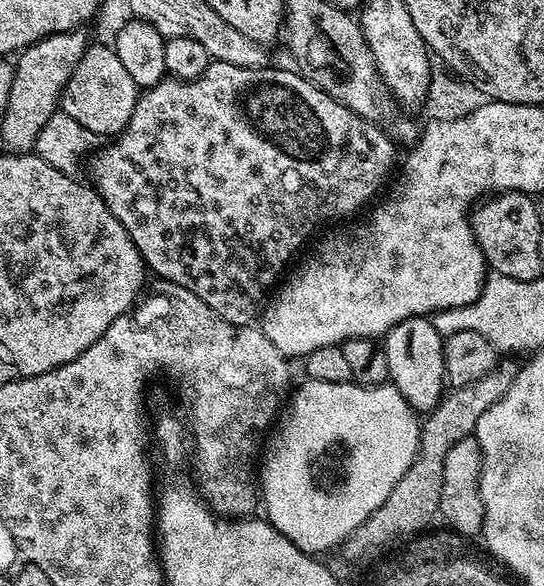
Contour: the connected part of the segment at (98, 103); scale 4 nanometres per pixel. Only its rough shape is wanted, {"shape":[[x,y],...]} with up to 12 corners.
{"shape":[[110,45],[87,48],[60,109],[99,138],[122,133],[137,85]]}

